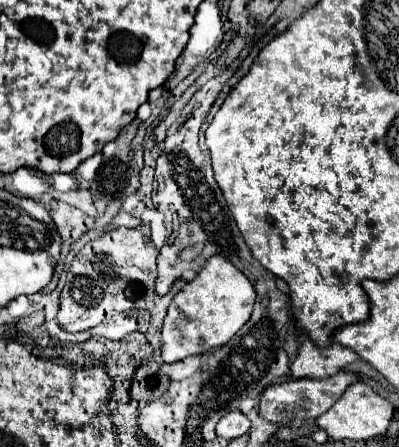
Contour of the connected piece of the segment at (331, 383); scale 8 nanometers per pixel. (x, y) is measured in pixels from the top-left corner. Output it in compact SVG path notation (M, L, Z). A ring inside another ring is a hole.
M339 371L331 377L323 377L323 379L299 379L299 381L285 381L285 383L277 383L277 385L269 385L265 387L265 391L261 393L261 401L259 401L259 415L275 425L289 425L293 419L301 419L301 421L309 421L309 419L317 419L323 411L327 411L341 395L343 391L357 381L355 373L349 371Z

